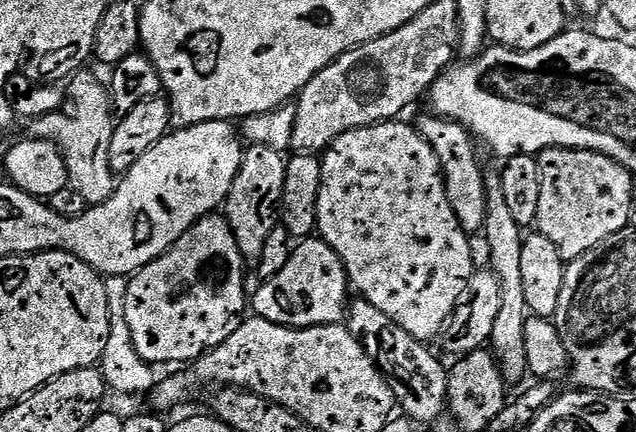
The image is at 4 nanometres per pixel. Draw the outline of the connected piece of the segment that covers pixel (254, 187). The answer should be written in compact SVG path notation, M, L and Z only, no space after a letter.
M248 145L243 151L243 164L225 203L225 217L237 236L244 259L258 260L263 254L265 240L273 236L281 218L286 171L287 158L282 150Z

